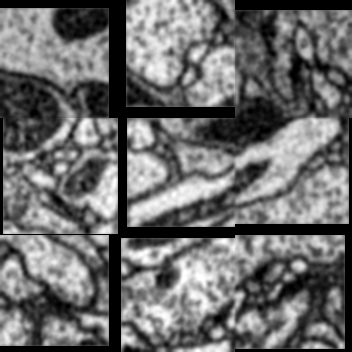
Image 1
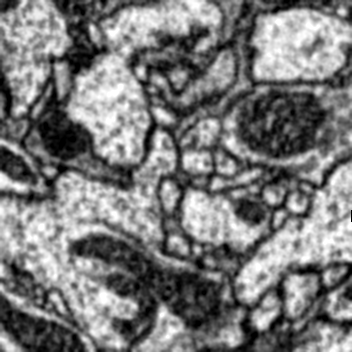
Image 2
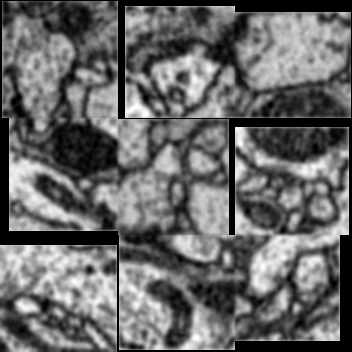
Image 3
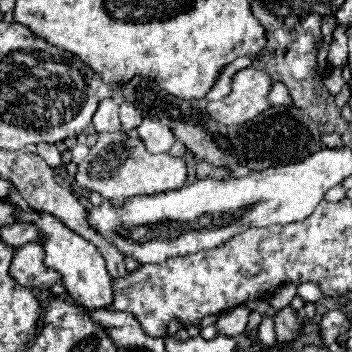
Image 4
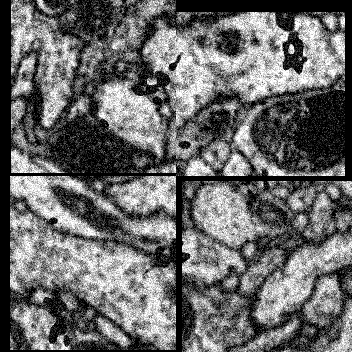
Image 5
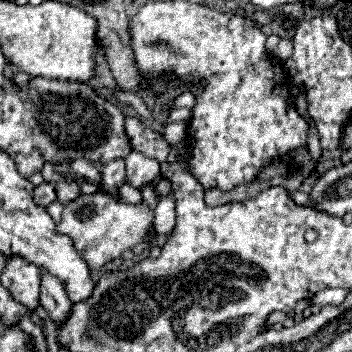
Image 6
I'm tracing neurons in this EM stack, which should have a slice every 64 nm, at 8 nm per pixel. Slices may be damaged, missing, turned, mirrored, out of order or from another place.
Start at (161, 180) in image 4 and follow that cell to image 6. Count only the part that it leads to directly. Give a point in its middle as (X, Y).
(102, 228)

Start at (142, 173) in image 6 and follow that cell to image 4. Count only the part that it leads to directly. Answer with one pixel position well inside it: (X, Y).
(158, 138)

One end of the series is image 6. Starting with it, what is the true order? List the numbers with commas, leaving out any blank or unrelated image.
6, 2, 3, 5, 1, 4

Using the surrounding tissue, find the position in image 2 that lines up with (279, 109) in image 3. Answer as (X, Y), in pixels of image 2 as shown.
(270, 103)

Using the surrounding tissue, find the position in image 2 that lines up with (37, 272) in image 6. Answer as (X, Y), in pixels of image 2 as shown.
(292, 277)

